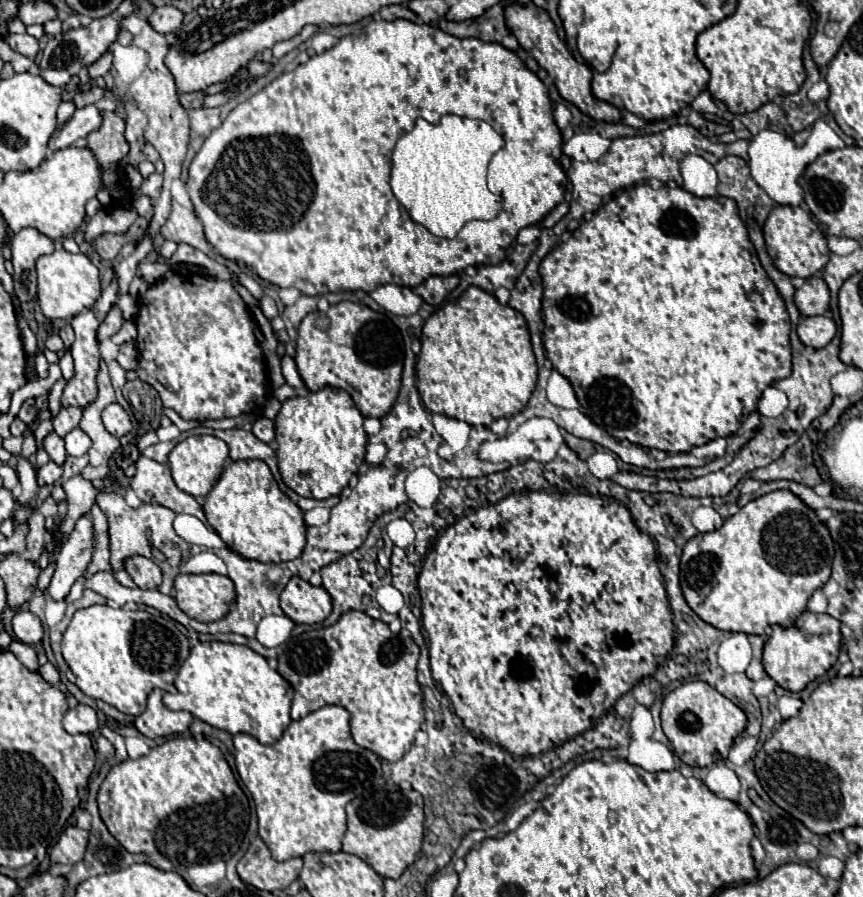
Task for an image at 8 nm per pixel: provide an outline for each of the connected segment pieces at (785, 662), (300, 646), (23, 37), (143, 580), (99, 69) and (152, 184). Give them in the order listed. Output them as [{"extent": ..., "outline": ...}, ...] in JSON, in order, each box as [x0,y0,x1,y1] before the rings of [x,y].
[{"extent":[763,612,839,692],"outline":[[[803,612],[791,628],[773,626],[773,632],[763,648],[763,668],[783,690],[801,692],[809,682],[825,674],[837,662],[839,646],[839,620],[831,618],[829,614]]]},{"extent":[277,610,423,762],"outline":[[[351,610],[351,612],[345,612],[345,614],[343,614],[333,626],[329,626],[329,628],[309,630],[309,632],[303,632],[301,636],[297,636],[297,638],[287,640],[285,646],[283,646],[283,650],[281,650],[281,656],[277,658],[277,662],[279,662],[279,664],[277,664],[277,672],[279,672],[279,674],[293,686],[293,690],[295,690],[295,698],[293,698],[293,706],[291,706],[291,718],[293,718],[293,720],[299,720],[299,718],[307,716],[309,712],[315,712],[315,710],[319,710],[319,708],[325,706],[325,704],[343,706],[343,708],[349,710],[349,714],[351,714],[351,736],[353,736],[355,744],[361,746],[361,748],[365,748],[365,750],[375,752],[379,758],[383,758],[383,760],[387,760],[387,762],[397,762],[397,760],[401,760],[401,758],[405,756],[405,752],[411,748],[411,744],[413,744],[413,740],[415,740],[415,732],[417,732],[417,730],[421,728],[421,724],[423,724],[423,694],[421,694],[421,686],[419,686],[419,682],[417,682],[417,672],[415,672],[417,660],[419,660],[419,648],[417,648],[417,644],[411,640],[411,636],[405,636],[405,634],[397,634],[397,636],[395,636],[385,622],[373,620],[373,618],[369,618],[365,612],[355,612],[355,610]]]},{"extent":[5,34,39,60],"outline":[[[9,34],[5,40],[7,40],[7,44],[9,44],[15,52],[19,52],[19,54],[31,58],[31,60],[33,60],[33,58],[37,56],[37,52],[39,52],[37,40],[35,40],[33,36],[29,36],[29,34]]]},{"extent":[125,556,161,588],"outline":[[[131,556],[125,560],[125,570],[139,588],[159,588],[161,584],[161,568],[145,556]]]},{"extent":[89,52,113,78],"outline":[[[105,52],[105,56],[101,56],[101,60],[97,60],[95,64],[89,66],[89,76],[97,78],[97,76],[105,76],[111,70],[111,62],[113,62],[113,54]]]},{"extent":[141,172,163,198],"outline":[[[153,172],[149,178],[145,178],[143,186],[141,186],[141,192],[147,194],[149,198],[159,198],[159,192],[161,192],[161,184],[163,184],[163,176]]]}]

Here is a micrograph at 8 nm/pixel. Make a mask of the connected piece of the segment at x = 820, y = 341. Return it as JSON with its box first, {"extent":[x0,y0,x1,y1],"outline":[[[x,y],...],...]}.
{"extent":[797,316,837,348],"outline":[[[809,316],[809,318],[801,318],[799,326],[797,326],[797,336],[805,346],[811,348],[823,348],[831,342],[831,338],[835,336],[837,326],[831,318],[827,316]]]}

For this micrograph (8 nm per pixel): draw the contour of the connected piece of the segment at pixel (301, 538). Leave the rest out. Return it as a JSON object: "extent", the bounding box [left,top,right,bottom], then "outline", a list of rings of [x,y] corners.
{"extent":[203,460,307,564],"outline":[[[239,460],[227,464],[205,496],[203,512],[209,526],[221,536],[227,548],[241,558],[279,564],[295,560],[305,548],[307,526],[303,522],[303,512],[279,490],[267,464],[261,460]]]}

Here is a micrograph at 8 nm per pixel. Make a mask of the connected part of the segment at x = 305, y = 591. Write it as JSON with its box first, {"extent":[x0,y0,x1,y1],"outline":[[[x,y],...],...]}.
{"extent":[281,576,331,624],"outline":[[[295,576],[281,592],[281,610],[295,624],[317,624],[331,614],[331,596],[325,588],[315,588]]]}

